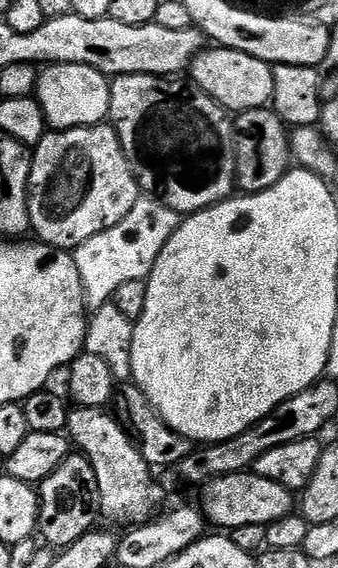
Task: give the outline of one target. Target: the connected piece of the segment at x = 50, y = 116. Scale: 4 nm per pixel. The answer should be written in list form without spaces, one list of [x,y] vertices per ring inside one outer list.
[[[47,65],[36,77],[36,99],[51,130],[89,129],[110,115],[110,81],[107,74],[83,65]]]

